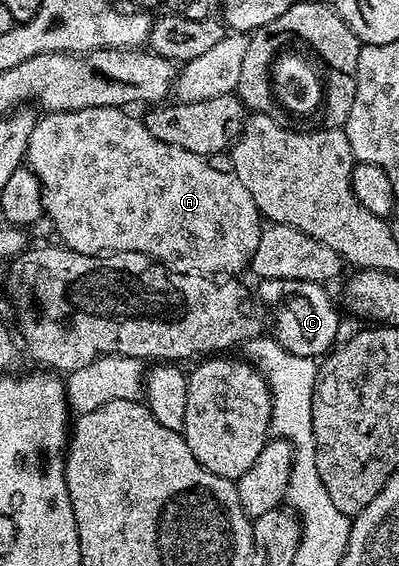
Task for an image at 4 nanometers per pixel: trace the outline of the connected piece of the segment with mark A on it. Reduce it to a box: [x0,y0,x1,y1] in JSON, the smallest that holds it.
[27,106,263,274]

